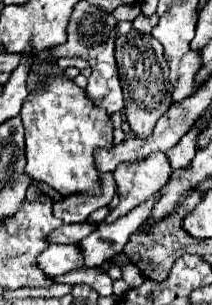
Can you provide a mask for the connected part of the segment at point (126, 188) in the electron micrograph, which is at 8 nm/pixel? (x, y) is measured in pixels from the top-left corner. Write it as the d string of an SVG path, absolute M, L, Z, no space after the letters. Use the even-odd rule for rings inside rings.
M162 152L150 154L148 158L138 162L120 164L114 170L120 204L106 216L106 222L114 222L134 206L148 200L170 180L170 174L172 174L170 162Z

